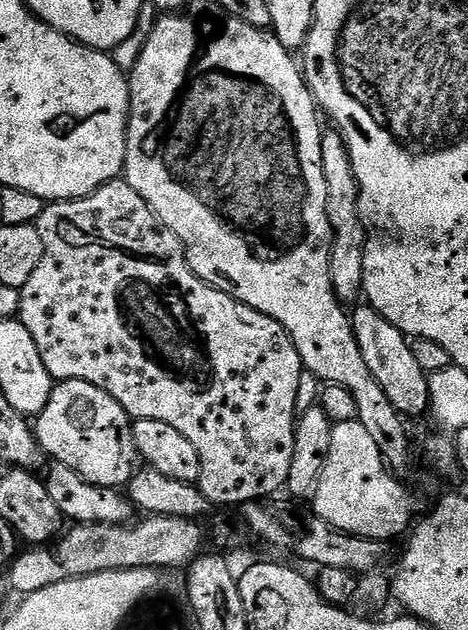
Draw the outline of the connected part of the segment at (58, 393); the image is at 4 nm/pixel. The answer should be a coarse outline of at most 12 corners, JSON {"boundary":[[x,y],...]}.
{"boundary":[[61,381],[33,428],[90,485],[140,464],[132,418],[101,387]]}

